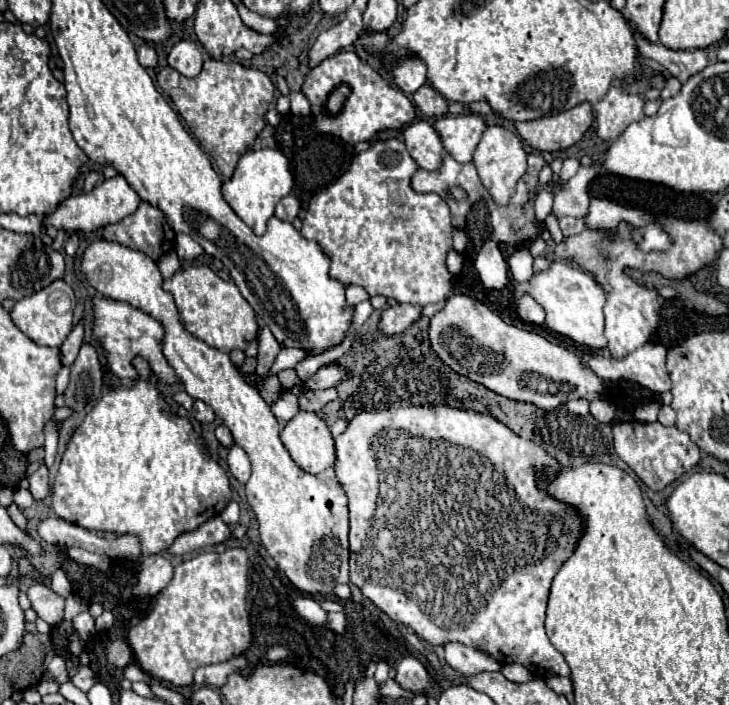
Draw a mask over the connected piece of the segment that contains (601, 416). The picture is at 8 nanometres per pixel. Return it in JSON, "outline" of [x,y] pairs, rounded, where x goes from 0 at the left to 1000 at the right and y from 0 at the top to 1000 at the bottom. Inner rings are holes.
{"outline":[[[816,567],[816,570],[811,570],[811,590],[819,599],[838,601],[844,596],[844,576],[835,573],[833,567]]]}

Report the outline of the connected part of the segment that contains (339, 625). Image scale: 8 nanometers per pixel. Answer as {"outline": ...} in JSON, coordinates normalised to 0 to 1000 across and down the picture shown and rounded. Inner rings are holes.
{"outline":[[[451,868],[449,871],[449,891],[468,899],[473,894],[473,871],[471,868]]]}

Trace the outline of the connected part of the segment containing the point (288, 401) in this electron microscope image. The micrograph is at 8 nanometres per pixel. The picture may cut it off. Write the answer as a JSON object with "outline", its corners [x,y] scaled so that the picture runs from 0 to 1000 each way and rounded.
{"outline":[[[391,556],[391,562],[385,567],[380,567],[372,583],[383,596],[396,597],[407,584],[410,584],[410,573],[407,573],[407,562],[399,556]]]}

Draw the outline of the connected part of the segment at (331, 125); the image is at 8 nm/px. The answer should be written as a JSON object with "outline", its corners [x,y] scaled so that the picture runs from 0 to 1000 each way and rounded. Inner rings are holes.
{"outline":[[[462,74],[438,94],[427,99],[416,119],[416,130],[427,145],[429,162],[443,162],[446,165],[446,184],[449,190],[471,196],[476,204],[490,204],[512,196],[517,187],[531,184],[531,182],[553,182],[569,170],[569,150],[567,145],[547,128],[534,122],[520,102],[514,102],[503,88],[498,88],[487,74]],[[476,119],[481,125],[479,139],[473,142],[471,153],[465,162],[443,162],[443,150],[451,139],[451,133],[465,122]]]}

